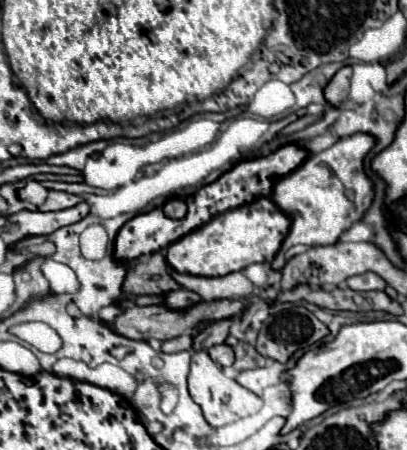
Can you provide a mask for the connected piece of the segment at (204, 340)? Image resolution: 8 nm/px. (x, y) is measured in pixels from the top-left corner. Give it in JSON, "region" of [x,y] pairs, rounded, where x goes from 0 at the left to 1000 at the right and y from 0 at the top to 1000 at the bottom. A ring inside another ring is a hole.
{"region":[[[568,711],[523,716],[504,733],[484,738],[474,747],[474,778],[514,778],[528,764],[548,764],[553,751],[563,747],[563,720],[568,720]]]}

